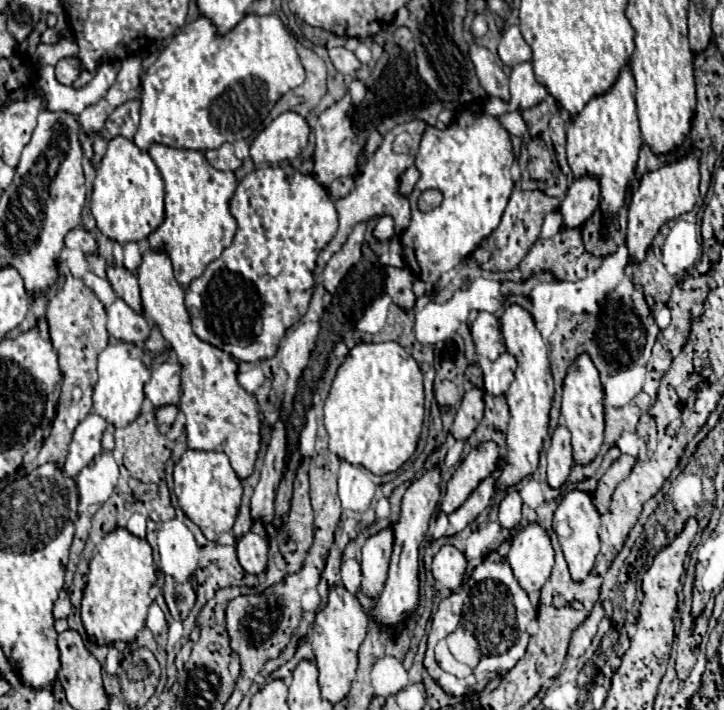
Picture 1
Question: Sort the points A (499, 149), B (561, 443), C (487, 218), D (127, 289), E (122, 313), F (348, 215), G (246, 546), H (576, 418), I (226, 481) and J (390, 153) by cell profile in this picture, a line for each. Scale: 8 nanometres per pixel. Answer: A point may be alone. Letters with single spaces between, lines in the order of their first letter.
A C
B
D
E
F J
G
H
I

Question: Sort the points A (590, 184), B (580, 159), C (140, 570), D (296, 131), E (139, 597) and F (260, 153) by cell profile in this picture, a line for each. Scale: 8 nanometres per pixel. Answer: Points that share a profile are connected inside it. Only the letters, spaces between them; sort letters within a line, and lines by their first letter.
A
B
C E
D F

